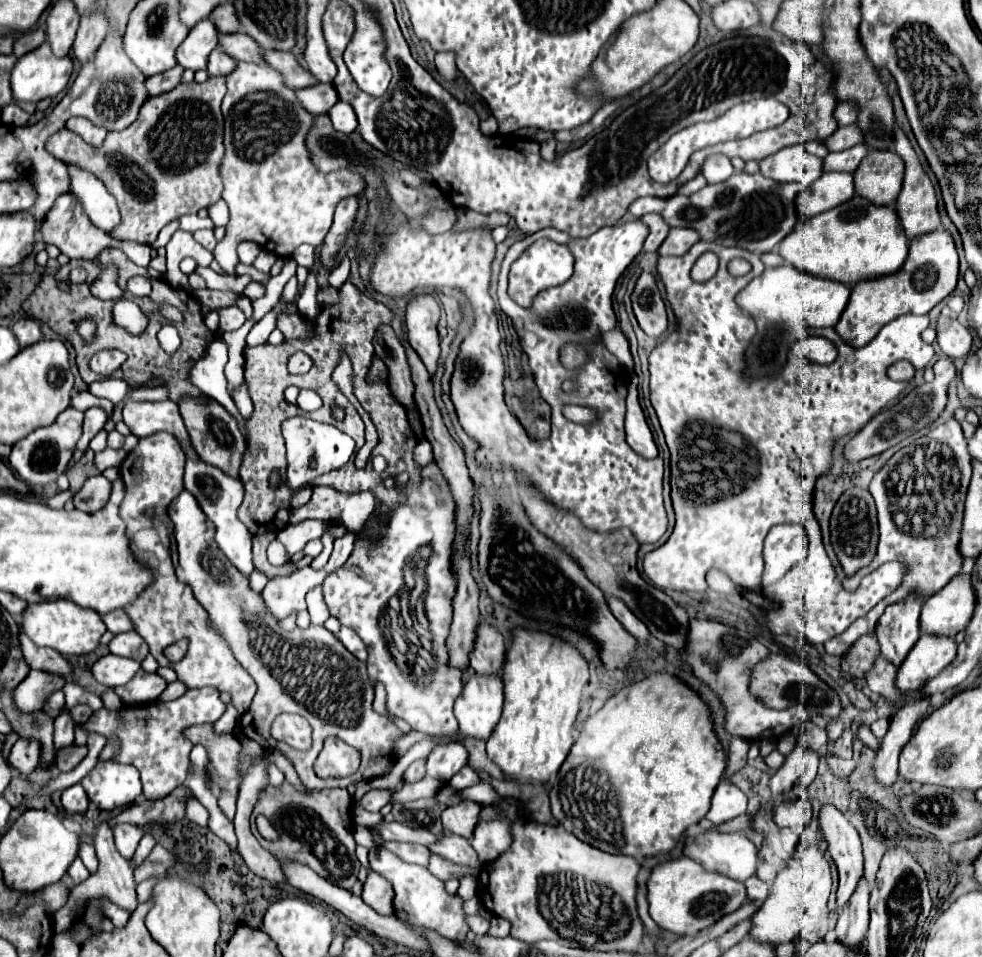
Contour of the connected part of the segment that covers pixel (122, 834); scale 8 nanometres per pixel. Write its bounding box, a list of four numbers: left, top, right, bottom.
[114,824,144,860]

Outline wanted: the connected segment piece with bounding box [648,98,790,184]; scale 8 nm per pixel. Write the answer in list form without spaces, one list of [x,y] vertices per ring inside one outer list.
[[[760,98],[760,100],[752,100],[752,102],[742,102],[732,106],[726,114],[722,114],[720,118],[716,118],[714,122],[706,122],[706,126],[690,126],[684,128],[680,132],[676,132],[672,136],[672,142],[666,142],[664,146],[660,146],[650,158],[648,158],[648,170],[650,176],[660,182],[660,184],[668,184],[672,180],[676,180],[680,176],[680,172],[686,168],[688,158],[706,146],[712,144],[720,144],[726,140],[738,140],[738,138],[748,138],[756,132],[768,130],[768,128],[776,128],[782,122],[786,122],[790,116],[788,106],[784,106],[782,102],[778,102],[776,98]]]

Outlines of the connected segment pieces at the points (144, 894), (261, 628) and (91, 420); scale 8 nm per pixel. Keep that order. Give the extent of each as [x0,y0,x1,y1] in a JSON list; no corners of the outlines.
[[136,875,163,903],[168,490,402,788],[78,406,106,450]]

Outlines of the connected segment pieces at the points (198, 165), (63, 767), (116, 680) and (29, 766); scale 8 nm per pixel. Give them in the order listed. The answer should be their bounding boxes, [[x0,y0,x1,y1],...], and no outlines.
[[48,76,226,244],[56,746,88,772],[92,654,140,688],[8,738,40,778]]

